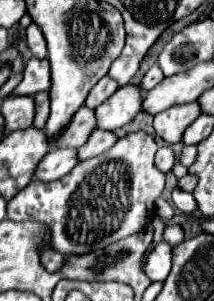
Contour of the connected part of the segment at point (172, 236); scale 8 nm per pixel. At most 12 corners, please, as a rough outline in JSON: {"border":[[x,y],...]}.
{"border":[[167,225],[163,237],[171,246],[185,239],[180,225]]}

